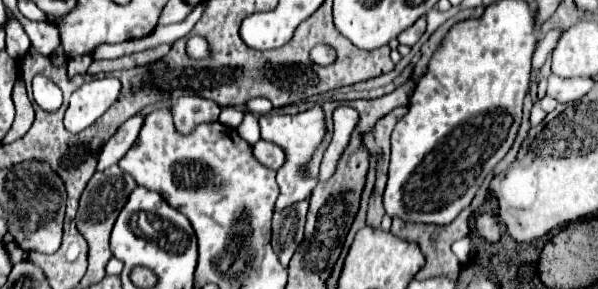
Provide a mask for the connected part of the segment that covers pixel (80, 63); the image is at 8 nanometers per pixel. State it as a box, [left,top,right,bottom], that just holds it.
[67,56,91,78]

